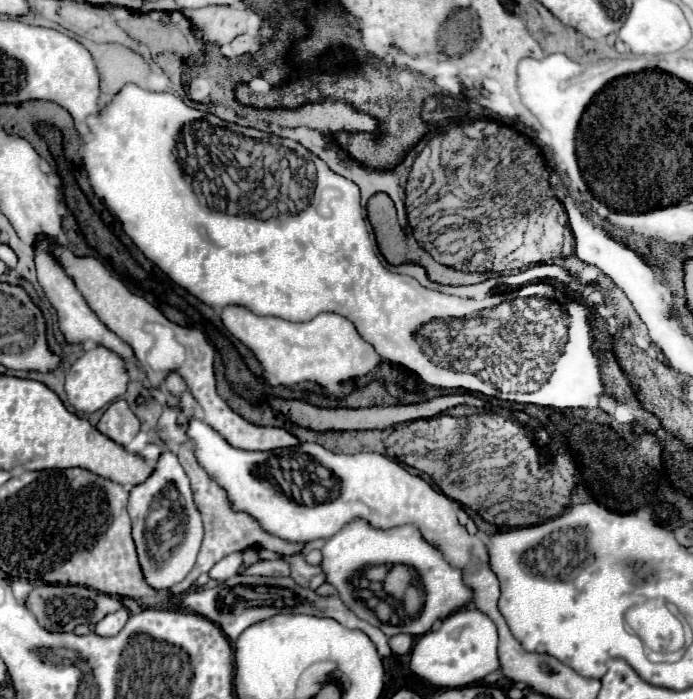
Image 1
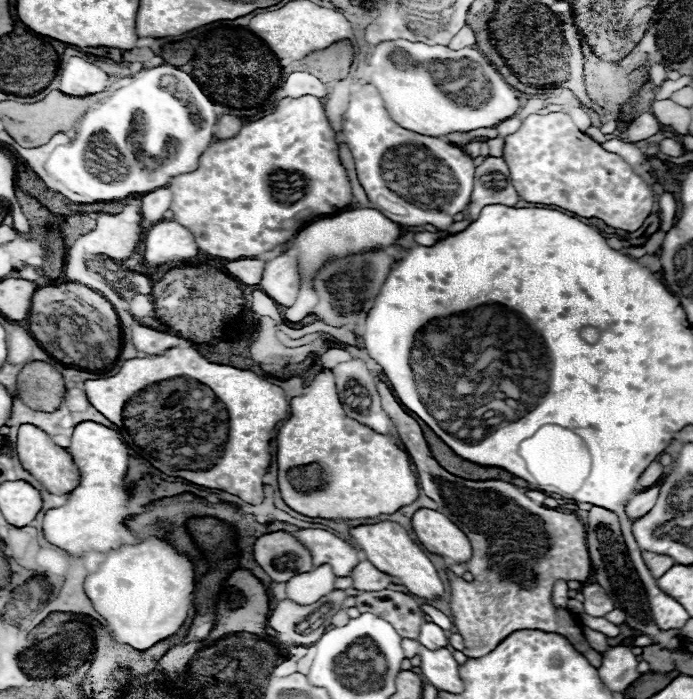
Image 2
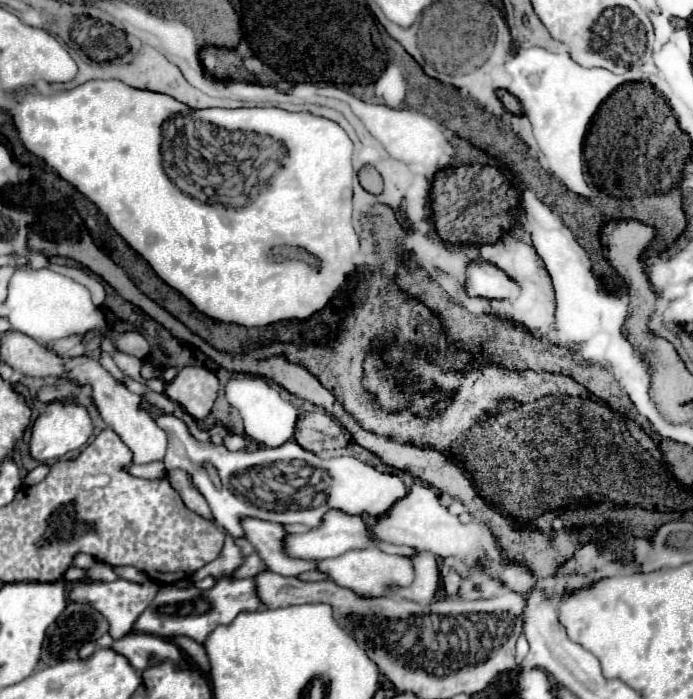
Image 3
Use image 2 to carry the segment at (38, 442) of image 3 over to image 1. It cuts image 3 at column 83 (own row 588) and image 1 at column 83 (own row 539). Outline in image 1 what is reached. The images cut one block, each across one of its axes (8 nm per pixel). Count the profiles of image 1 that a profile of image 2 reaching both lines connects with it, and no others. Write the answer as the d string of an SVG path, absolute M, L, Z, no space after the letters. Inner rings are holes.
M92 346L90 350L86 350L70 368L70 372L66 374L66 394L70 404L76 410L82 412L96 412L98 408L114 402L116 398L120 398L126 392L130 374L128 374L128 362L118 356L116 352L112 352L106 346Z

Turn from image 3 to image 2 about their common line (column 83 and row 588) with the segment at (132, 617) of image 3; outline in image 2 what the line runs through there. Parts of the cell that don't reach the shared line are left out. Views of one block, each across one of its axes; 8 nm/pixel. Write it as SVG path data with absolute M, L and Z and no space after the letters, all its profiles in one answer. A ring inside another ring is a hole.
M586 584L580 592L584 594L584 614L600 618L614 610L614 602L600 584Z

